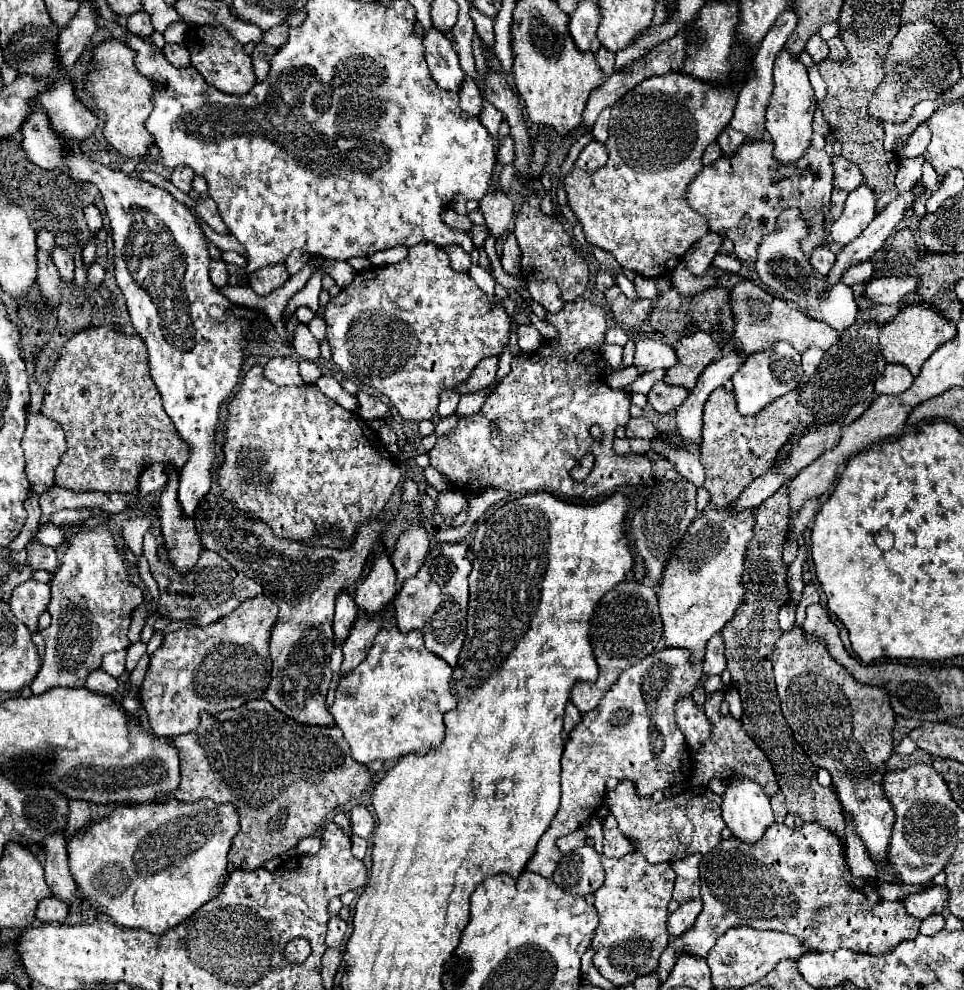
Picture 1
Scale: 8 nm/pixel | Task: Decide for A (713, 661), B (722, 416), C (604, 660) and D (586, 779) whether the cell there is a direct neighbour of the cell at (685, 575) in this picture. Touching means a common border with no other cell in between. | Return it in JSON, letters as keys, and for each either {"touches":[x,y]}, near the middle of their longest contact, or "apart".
{"A":{"touches":[706,644]},"B":{"touches":[720,508]},"C":{"touches":[659,613]},"D":{"touches":[684,649]}}

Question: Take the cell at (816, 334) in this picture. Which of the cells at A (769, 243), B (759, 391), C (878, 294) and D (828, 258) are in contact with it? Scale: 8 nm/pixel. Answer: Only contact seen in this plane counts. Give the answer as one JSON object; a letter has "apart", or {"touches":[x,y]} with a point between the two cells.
{"A":{"touches":[808,315]},"B":{"touches":[774,344]},"C":"apart","D":"apart"}

